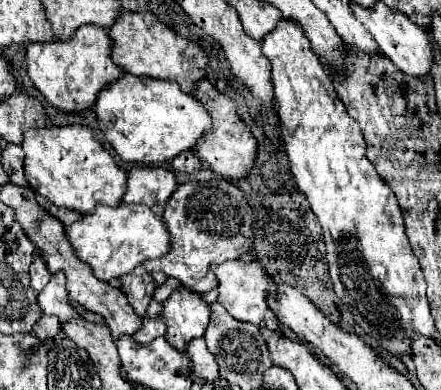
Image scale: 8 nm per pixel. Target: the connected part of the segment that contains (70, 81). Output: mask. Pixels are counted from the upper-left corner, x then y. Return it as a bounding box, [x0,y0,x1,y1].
[26,26,122,112]

